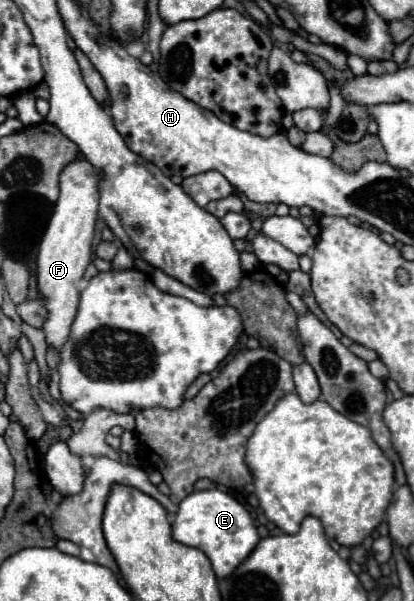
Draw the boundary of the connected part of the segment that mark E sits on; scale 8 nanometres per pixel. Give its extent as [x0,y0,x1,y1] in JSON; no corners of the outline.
[173,489,259,579]

